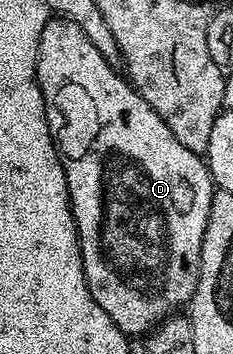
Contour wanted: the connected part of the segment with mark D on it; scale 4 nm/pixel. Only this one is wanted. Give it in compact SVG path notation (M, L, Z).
M50 18L43 26L43 34L39 38L39 50L37 51L37 81L41 87L41 93L45 99L45 117L49 123L49 129L53 131L53 143L57 145L57 153L61 156L61 164L65 167L65 177L67 178L67 190L69 191L69 201L71 202L71 210L75 218L75 226L77 227L77 237L79 238L79 250L83 258L83 274L87 278L87 286L91 290L91 298L95 298L95 302L99 306L103 306L103 310L107 310L107 318L111 318L111 322L115 322L115 326L119 326L119 330L125 333L129 338L140 338L147 332L152 332L161 321L168 319L178 310L184 309L192 300L195 294L195 286L199 282L199 266L201 265L201 251L203 250L203 234L207 230L207 222L211 214L211 202L215 185L213 176L209 172L209 165L198 153L187 150L187 146L183 146L183 142L179 142L179 138L175 138L175 134L171 134L171 130L167 130L167 122L163 122L163 118L159 118L159 114L155 114L155 110L151 110L151 106L145 101L141 95L137 93L136 88L129 83L128 79L114 65L107 62L107 58L103 58L103 54L99 54L99 50L95 50L95 46L91 46L91 38L87 38L87 34L83 34L83 30L79 30L79 26L75 26L75 22L64 18Z

